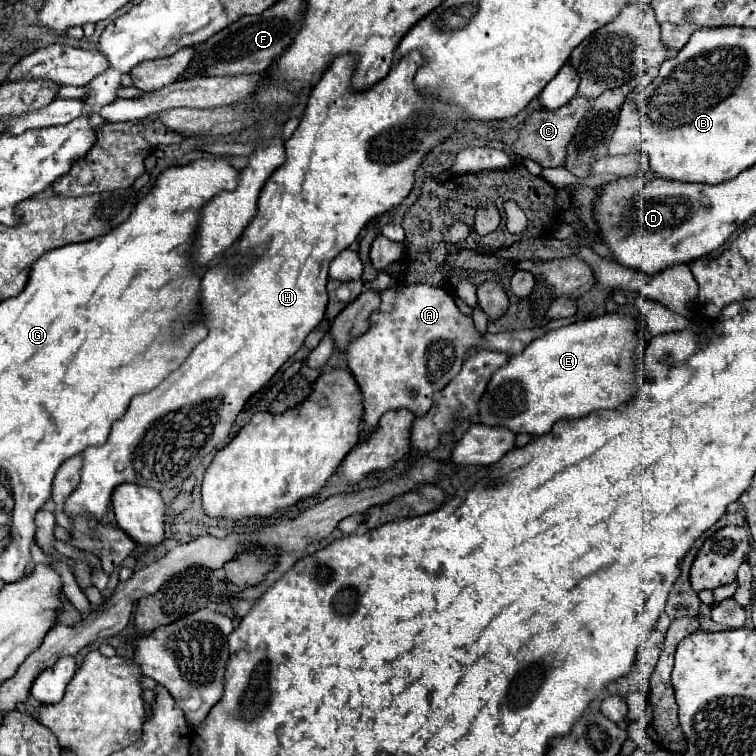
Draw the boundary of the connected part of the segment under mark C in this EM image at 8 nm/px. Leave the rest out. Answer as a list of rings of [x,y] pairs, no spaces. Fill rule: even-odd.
[[[575,95],[567,105],[555,109],[555,111],[533,111],[527,121],[525,127],[519,133],[519,139],[511,145],[511,149],[525,157],[525,159],[533,159],[537,161],[541,167],[561,167],[565,165],[565,149],[567,143],[571,141],[579,121],[585,117],[585,113],[589,111],[589,101],[581,95]]]

